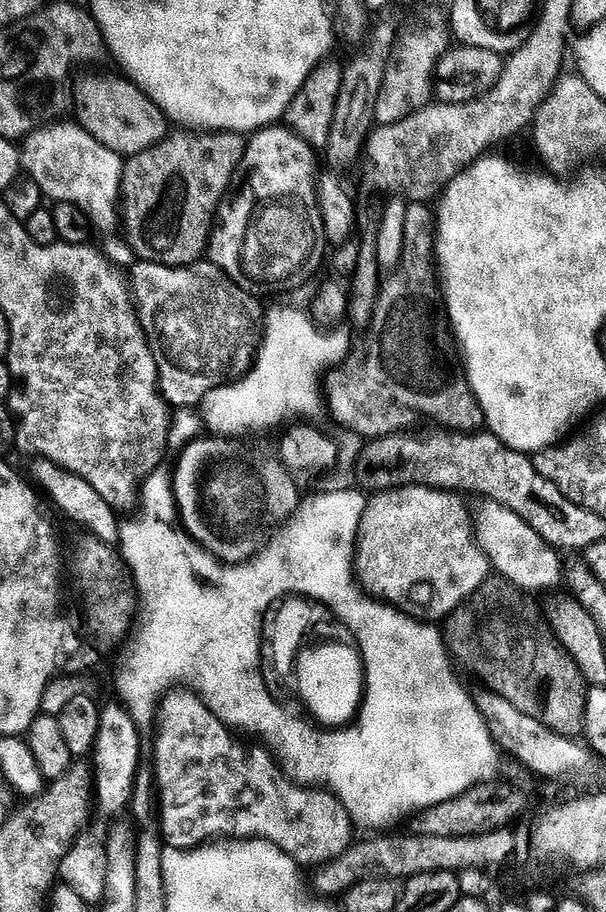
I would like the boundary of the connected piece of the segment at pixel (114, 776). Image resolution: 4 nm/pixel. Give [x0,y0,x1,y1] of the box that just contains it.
[92,704,142,816]

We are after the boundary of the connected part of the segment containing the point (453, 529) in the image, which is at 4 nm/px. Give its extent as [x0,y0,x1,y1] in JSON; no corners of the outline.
[354,486,490,616]

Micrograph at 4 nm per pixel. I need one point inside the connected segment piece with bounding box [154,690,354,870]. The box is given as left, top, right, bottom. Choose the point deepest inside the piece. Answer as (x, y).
(205, 782)

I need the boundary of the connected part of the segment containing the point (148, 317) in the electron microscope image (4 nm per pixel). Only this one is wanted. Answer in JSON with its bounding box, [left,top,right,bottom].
[130,262,258,409]

